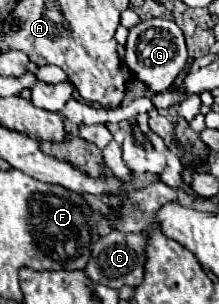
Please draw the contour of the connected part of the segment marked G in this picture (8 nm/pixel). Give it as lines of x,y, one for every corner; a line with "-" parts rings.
152,18
148,22
140,22
138,26
130,28
130,34
126,40
124,62
130,68
132,76
144,82
150,92
160,94
160,92
170,90
176,76
184,70
188,62
182,30
172,20
166,20
166,18

